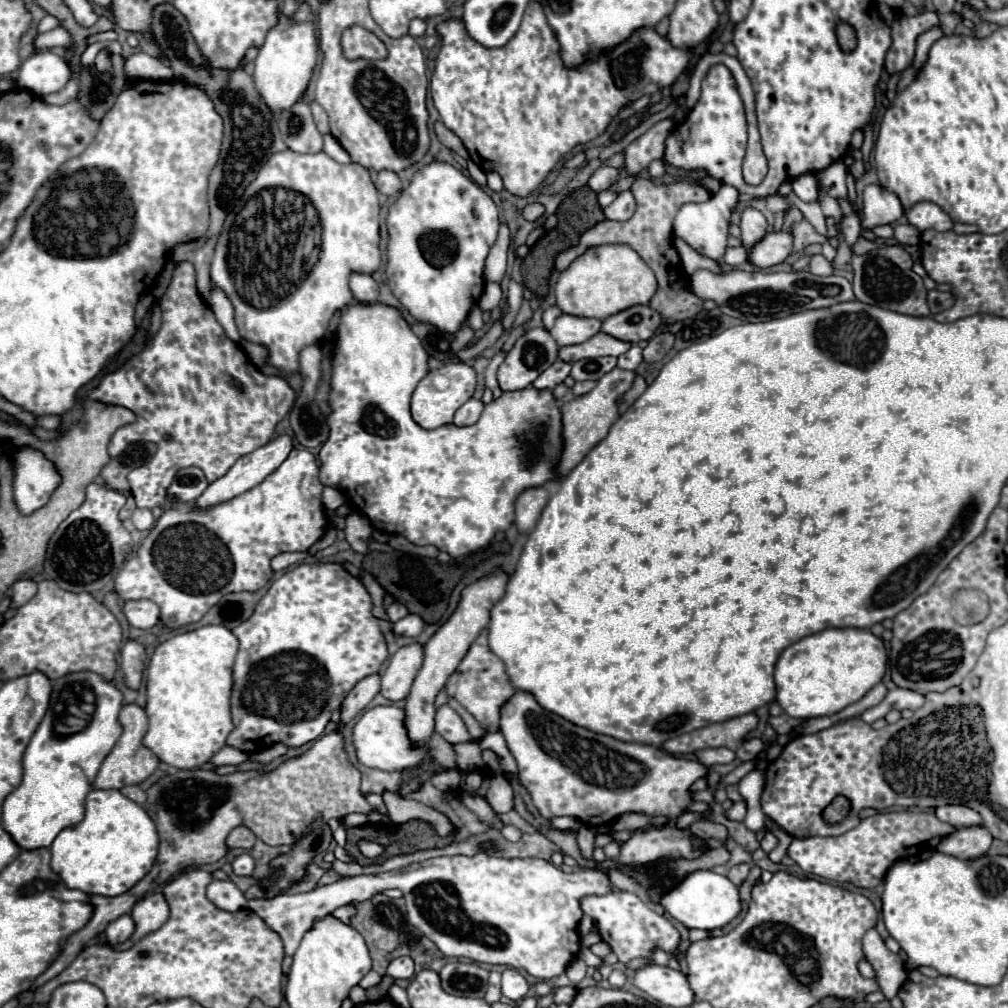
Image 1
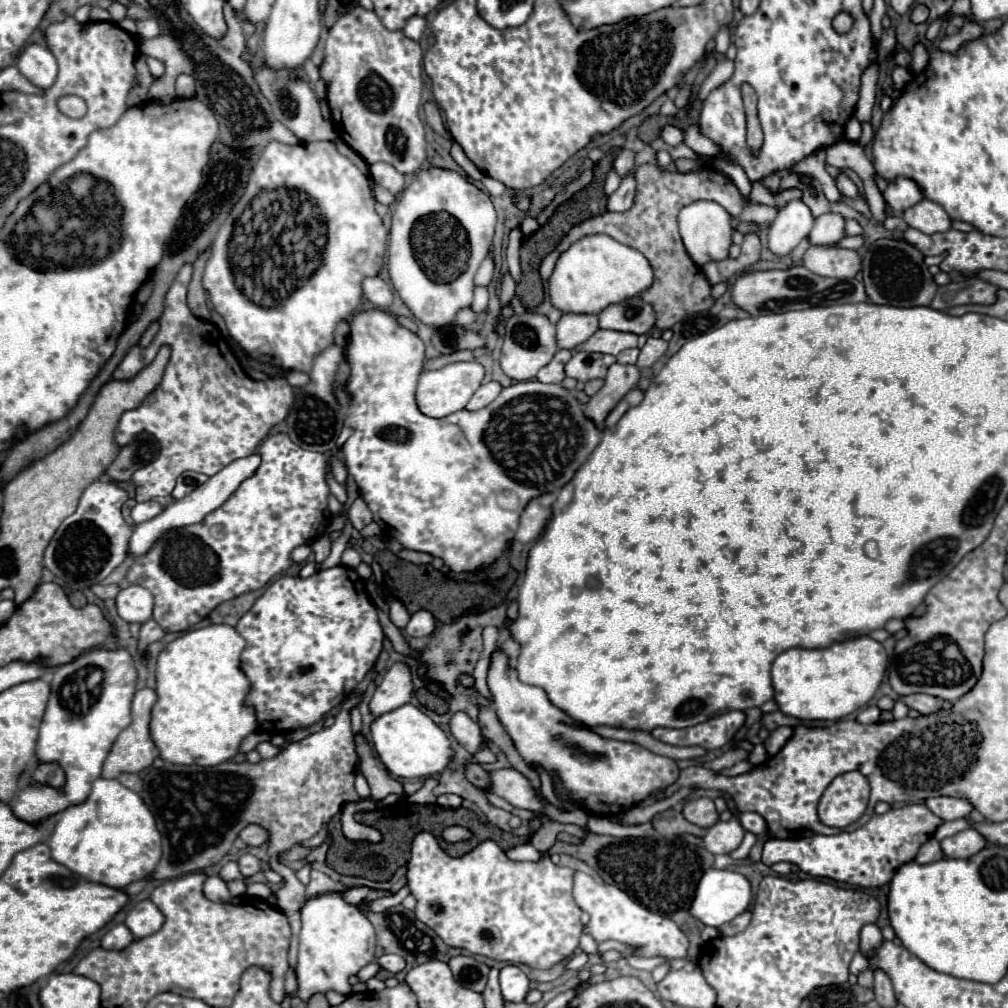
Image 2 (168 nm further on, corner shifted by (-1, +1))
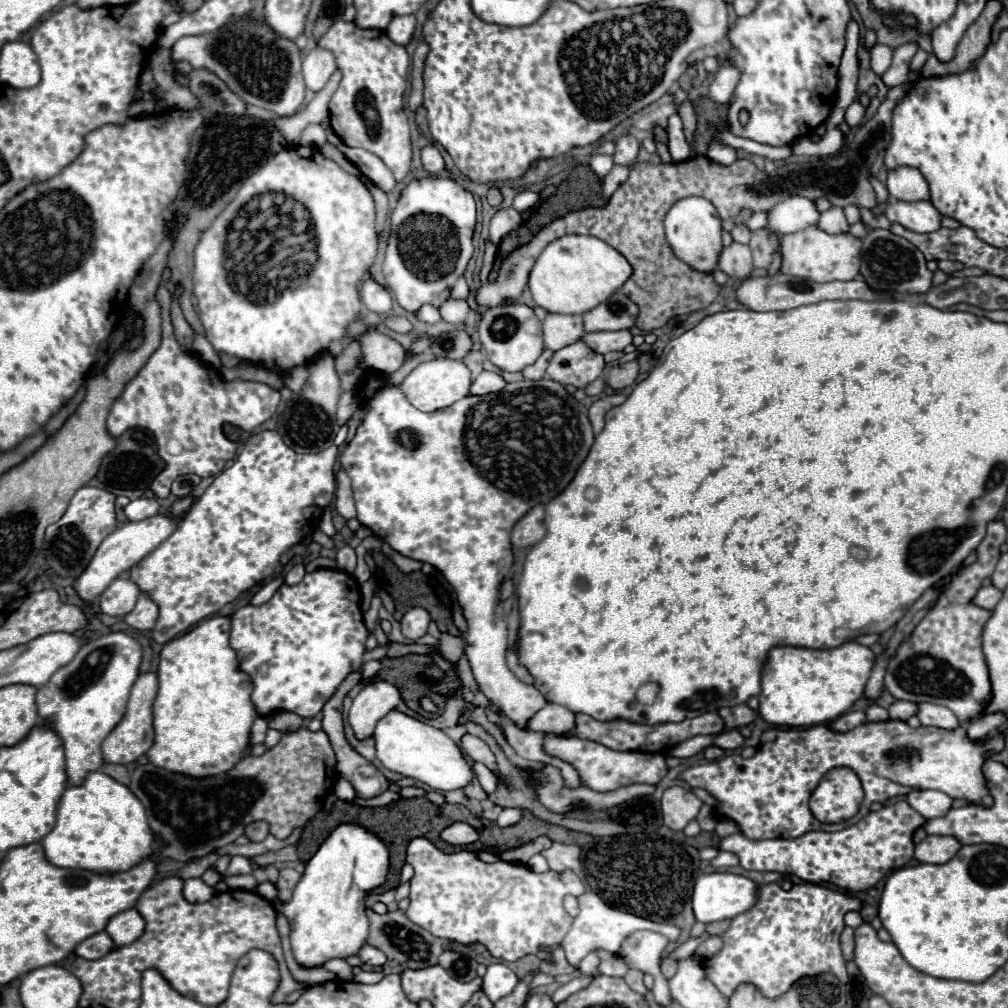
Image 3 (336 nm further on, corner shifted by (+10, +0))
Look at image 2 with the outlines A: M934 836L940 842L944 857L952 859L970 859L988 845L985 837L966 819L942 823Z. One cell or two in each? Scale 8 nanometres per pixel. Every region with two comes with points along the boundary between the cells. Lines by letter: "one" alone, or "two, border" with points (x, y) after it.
A: two, border (969, 825), (952, 835), (946, 836), (940, 842)

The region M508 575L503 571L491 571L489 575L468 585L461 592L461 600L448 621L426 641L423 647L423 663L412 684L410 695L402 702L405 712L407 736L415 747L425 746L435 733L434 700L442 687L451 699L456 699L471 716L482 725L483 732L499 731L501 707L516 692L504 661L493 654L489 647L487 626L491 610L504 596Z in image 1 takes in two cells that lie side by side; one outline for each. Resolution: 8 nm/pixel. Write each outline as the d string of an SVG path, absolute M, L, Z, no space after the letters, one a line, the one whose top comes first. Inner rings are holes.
M491 571L489 575L478 579L476 583L468 585L461 592L461 600L448 621L426 641L423 647L423 663L420 671L412 684L410 695L402 702L405 712L405 725L407 736L415 747L425 746L429 743L432 734L435 733L434 700L442 687L445 687L450 675L458 669L458 665L468 650L475 642L483 629L489 626L491 610L504 596L507 588L508 575L503 571Z
M483 629L475 642L471 644L468 653L460 661L458 669L448 678L445 690L451 699L456 699L471 716L482 725L483 732L499 731L501 707L516 692L504 661L493 654L489 647L487 629Z

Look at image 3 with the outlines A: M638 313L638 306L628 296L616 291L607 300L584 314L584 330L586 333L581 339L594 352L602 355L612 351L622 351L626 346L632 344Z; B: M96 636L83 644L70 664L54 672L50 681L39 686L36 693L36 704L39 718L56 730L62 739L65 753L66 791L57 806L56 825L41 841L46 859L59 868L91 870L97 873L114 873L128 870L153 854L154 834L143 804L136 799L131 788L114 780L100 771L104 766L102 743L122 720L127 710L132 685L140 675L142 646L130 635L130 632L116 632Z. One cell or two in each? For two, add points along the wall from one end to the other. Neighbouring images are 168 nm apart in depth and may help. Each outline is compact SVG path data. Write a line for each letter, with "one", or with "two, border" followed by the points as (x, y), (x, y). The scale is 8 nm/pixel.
A: two, border (633, 330), (629, 328), (590, 331), (586, 333)
B: two, border (99, 770), (90, 771), (80, 784), (68, 786)

